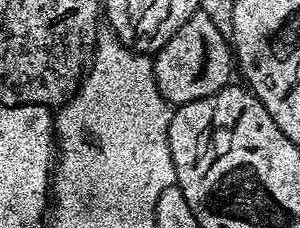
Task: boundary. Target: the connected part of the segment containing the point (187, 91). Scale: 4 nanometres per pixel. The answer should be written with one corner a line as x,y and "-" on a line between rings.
189,21
182,25
172,42
167,43
154,56
152,72
156,74
156,84
162,97
169,104
179,105
210,97
229,86
231,79
228,78
232,71
234,75
234,51
229,40
207,22
199,22

